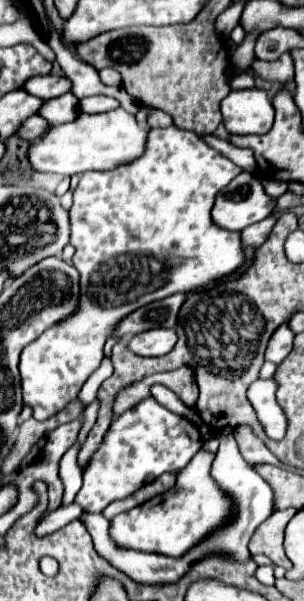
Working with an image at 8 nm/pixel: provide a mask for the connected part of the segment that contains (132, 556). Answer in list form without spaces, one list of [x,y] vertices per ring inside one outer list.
[[[83,513],[81,521],[87,525],[87,529],[89,529],[91,537],[93,537],[93,543],[95,543],[97,553],[101,557],[105,557],[113,567],[117,567],[119,571],[127,573],[131,579],[135,579],[139,583],[145,583],[145,585],[171,583],[171,581],[181,579],[181,575],[185,575],[187,569],[191,567],[193,557],[189,553],[185,553],[183,557],[163,557],[159,553],[141,553],[141,551],[133,551],[133,549],[119,549],[119,545],[115,545],[115,541],[111,541],[111,535],[109,535],[111,521],[103,519],[101,513]]]

